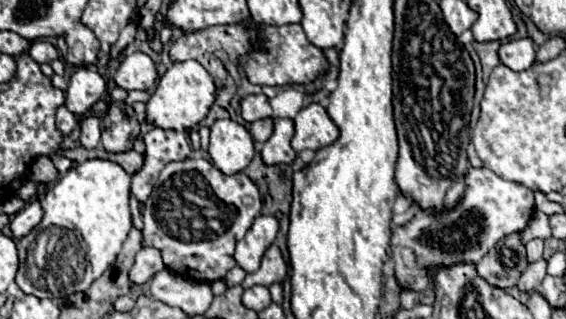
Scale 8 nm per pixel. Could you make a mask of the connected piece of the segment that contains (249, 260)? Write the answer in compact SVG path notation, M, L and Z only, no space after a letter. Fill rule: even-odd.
M260 215L254 221L254 225L248 229L248 233L244 235L246 243L236 243L236 253L234 253L236 263L246 273L256 271L260 267L260 259L262 259L264 251L276 239L276 233L278 233L278 221L276 221L276 217Z

